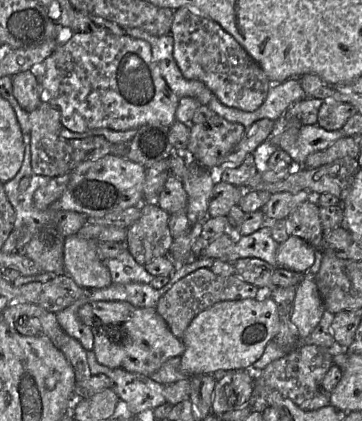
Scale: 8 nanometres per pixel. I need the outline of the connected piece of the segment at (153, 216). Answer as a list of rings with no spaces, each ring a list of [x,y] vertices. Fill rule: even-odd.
[[[144,201],[141,204],[141,216],[127,228],[126,244],[137,263],[145,265],[154,258],[168,255],[174,242],[169,228],[170,214],[155,201]]]

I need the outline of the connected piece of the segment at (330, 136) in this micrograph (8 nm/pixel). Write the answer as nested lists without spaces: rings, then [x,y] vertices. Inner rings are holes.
[[[302,125],[295,143],[283,150],[290,154],[296,164],[302,165],[309,155],[330,147],[343,137],[341,129],[328,131],[319,125]]]

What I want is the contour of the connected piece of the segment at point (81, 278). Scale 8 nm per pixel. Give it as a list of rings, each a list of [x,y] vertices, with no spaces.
[[[76,234],[65,238],[65,273],[80,287],[102,289],[113,283],[104,259],[97,253],[97,244]]]

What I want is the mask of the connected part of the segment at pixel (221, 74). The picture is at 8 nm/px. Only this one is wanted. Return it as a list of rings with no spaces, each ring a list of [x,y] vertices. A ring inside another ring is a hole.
[[[186,8],[174,11],[170,32],[174,38],[174,59],[189,80],[199,80],[231,108],[246,112],[257,110],[273,85],[259,64],[215,21]]]

